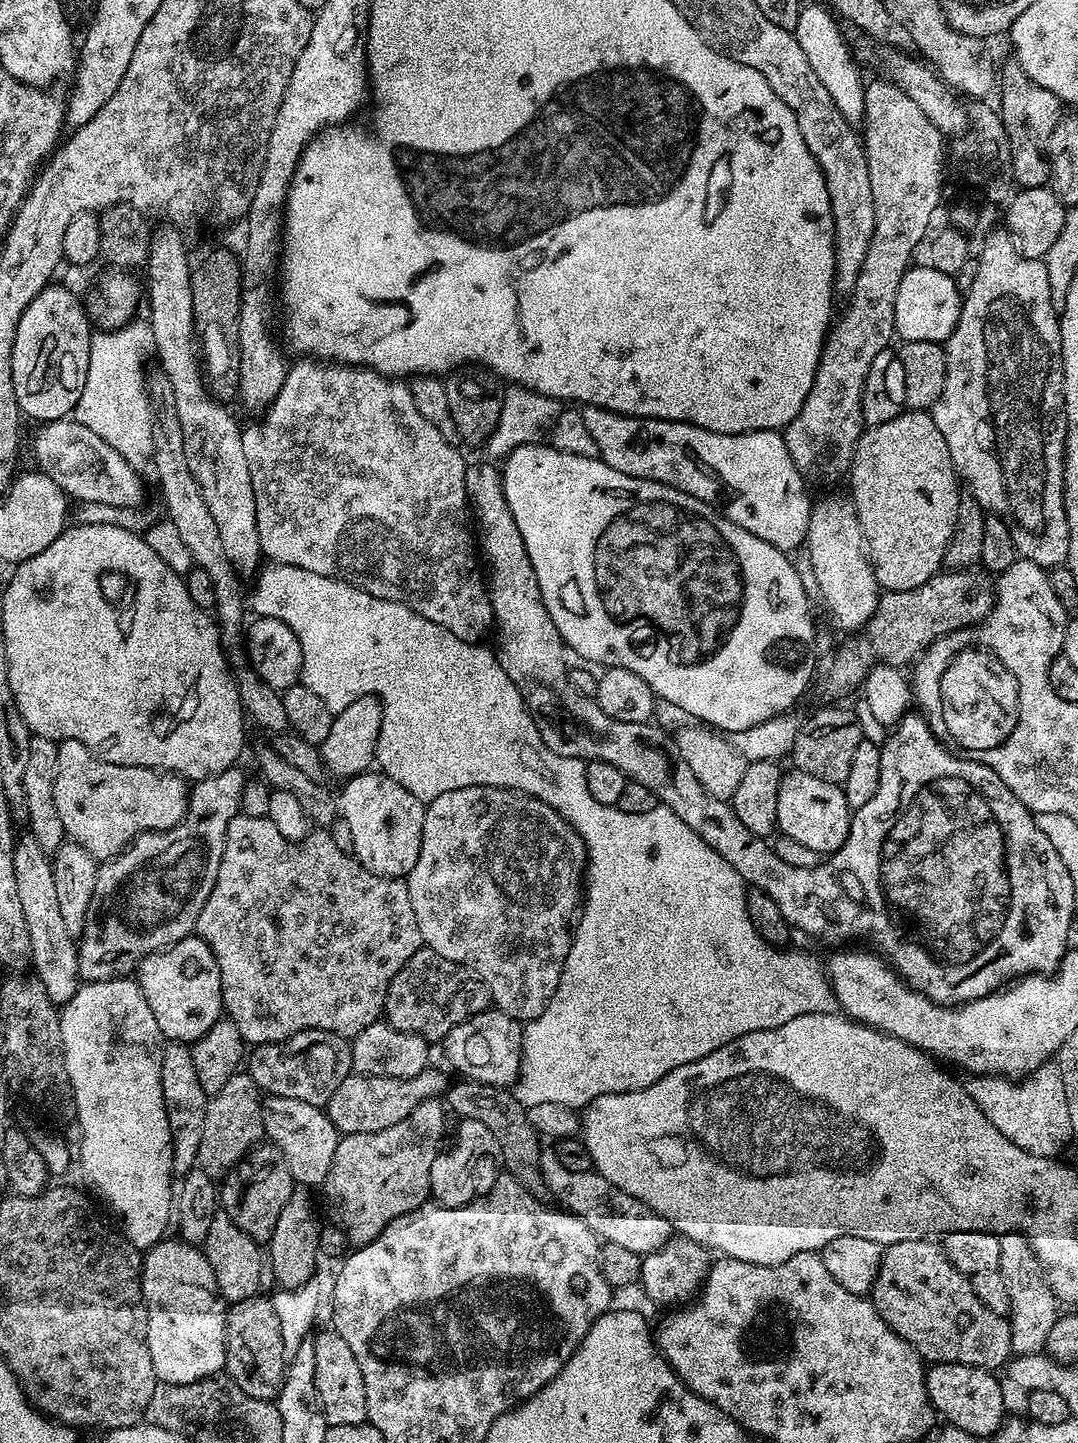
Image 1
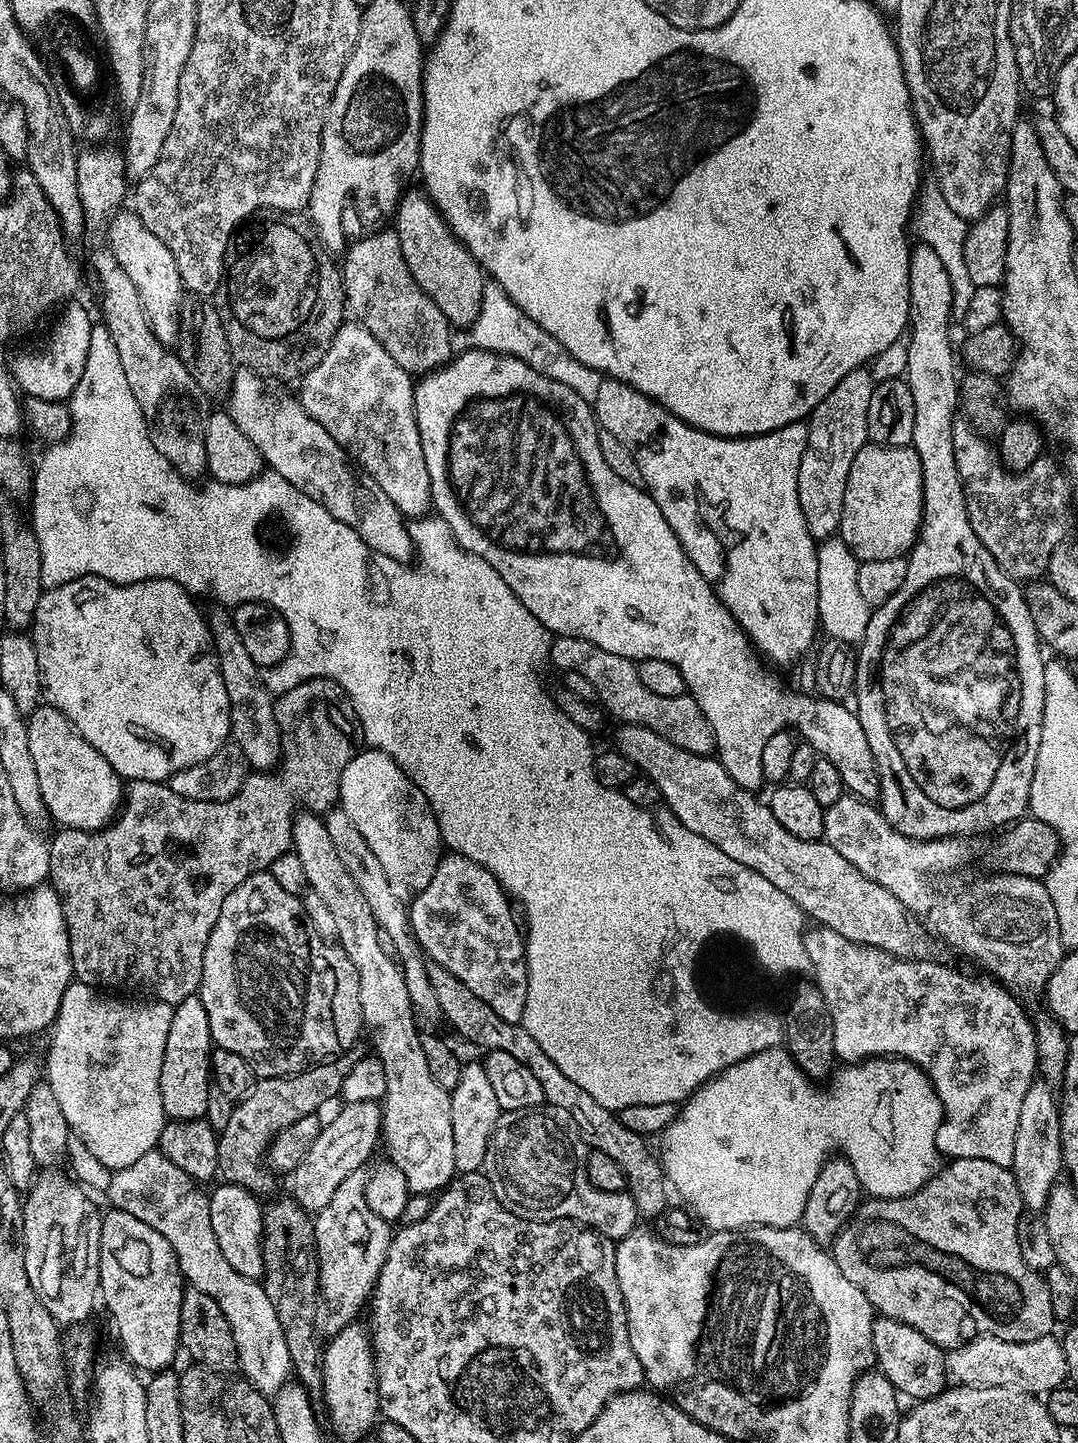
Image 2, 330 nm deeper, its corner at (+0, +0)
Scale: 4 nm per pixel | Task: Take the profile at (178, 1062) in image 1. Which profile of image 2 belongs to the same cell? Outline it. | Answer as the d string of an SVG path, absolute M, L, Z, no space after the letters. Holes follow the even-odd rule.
M159 1150L142 1154L134 1166L115 1169L111 1176L108 1184L111 1207L134 1214L134 1218L146 1222L146 1226L158 1230L158 1234L170 1242L185 1281L202 1290L202 1294L210 1294L210 1298L222 1306L222 1314L226 1314L226 1322L232 1327L236 1359L243 1379L262 1393L275 1393L293 1375L290 1350L286 1350L278 1314L274 1314L274 1305L263 1283L238 1274L218 1247L218 1238L210 1226L209 1193L203 1192L205 1189L186 1174L186 1170L170 1162Z

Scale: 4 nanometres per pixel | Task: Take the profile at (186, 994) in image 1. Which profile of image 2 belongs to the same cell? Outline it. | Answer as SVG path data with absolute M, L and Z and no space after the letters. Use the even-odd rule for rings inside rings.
M199 995L191 996L175 1005L172 1009L170 1034L166 1034L166 1054L162 1058L160 1075L160 1093L162 1106L168 1120L202 1120L206 1117L208 1089L210 1087L210 1069L214 1045L210 1034L210 1018L206 1018L206 1006L202 1006Z

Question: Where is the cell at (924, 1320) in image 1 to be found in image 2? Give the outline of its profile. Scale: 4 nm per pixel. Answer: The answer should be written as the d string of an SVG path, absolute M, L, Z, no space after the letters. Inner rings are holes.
M952 1158L921 1188L914 1190L914 1194L889 1200L865 1199L846 1227L832 1241L830 1251L836 1260L838 1270L846 1274L846 1278L850 1278L850 1282L854 1282L854 1286L862 1290L862 1294L866 1294L870 1303L876 1300L872 1305L873 1309L878 1304L884 1304L884 1300L880 1300L880 1292L884 1292L884 1272L892 1272L892 1315L889 1318L910 1327L916 1324L913 1329L921 1332L926 1338L930 1338L930 1342L940 1340L938 1347L942 1350L951 1350L952 1340L960 1340L964 1332L972 1332L972 1324L976 1324L976 1328L984 1328L984 1336L1002 1338L1011 1344L1034 1342L1043 1336L1053 1335L1052 1327L1057 1327L1058 1321L1051 1305L1050 1290L1047 1288L1045 1277L1041 1273L1030 1270L1030 1266L1026 1266L1022 1258L1022 1246L1018 1246L1018 1222L1025 1212L1024 1199L1018 1190L1018 1182L1011 1168L998 1166L998 1162L986 1162L986 1158Z

